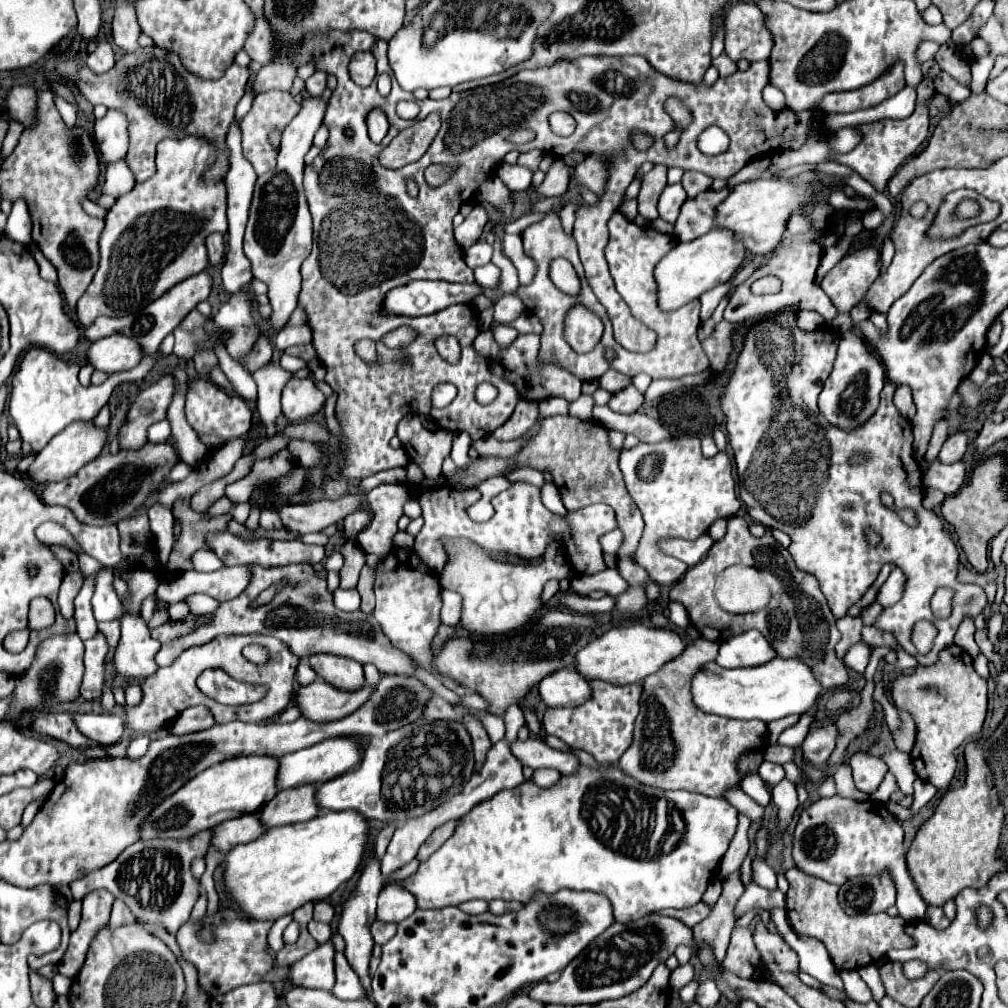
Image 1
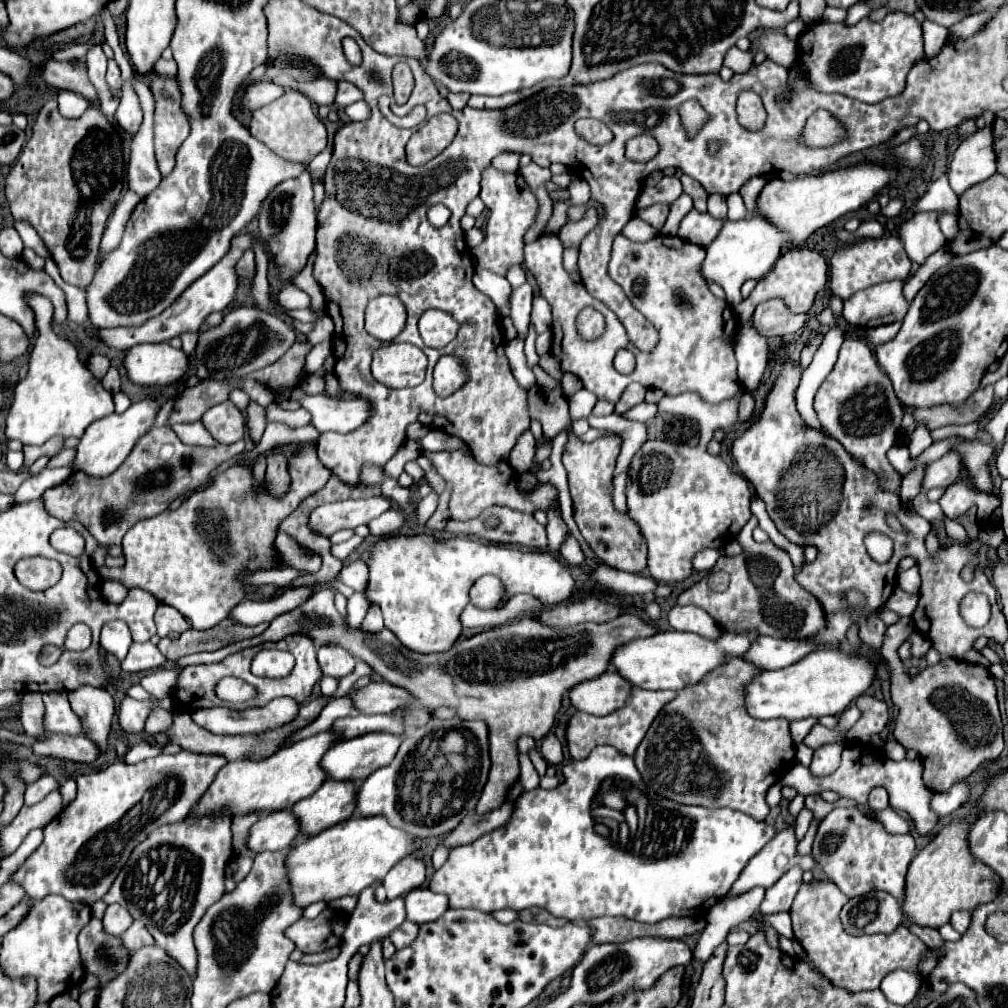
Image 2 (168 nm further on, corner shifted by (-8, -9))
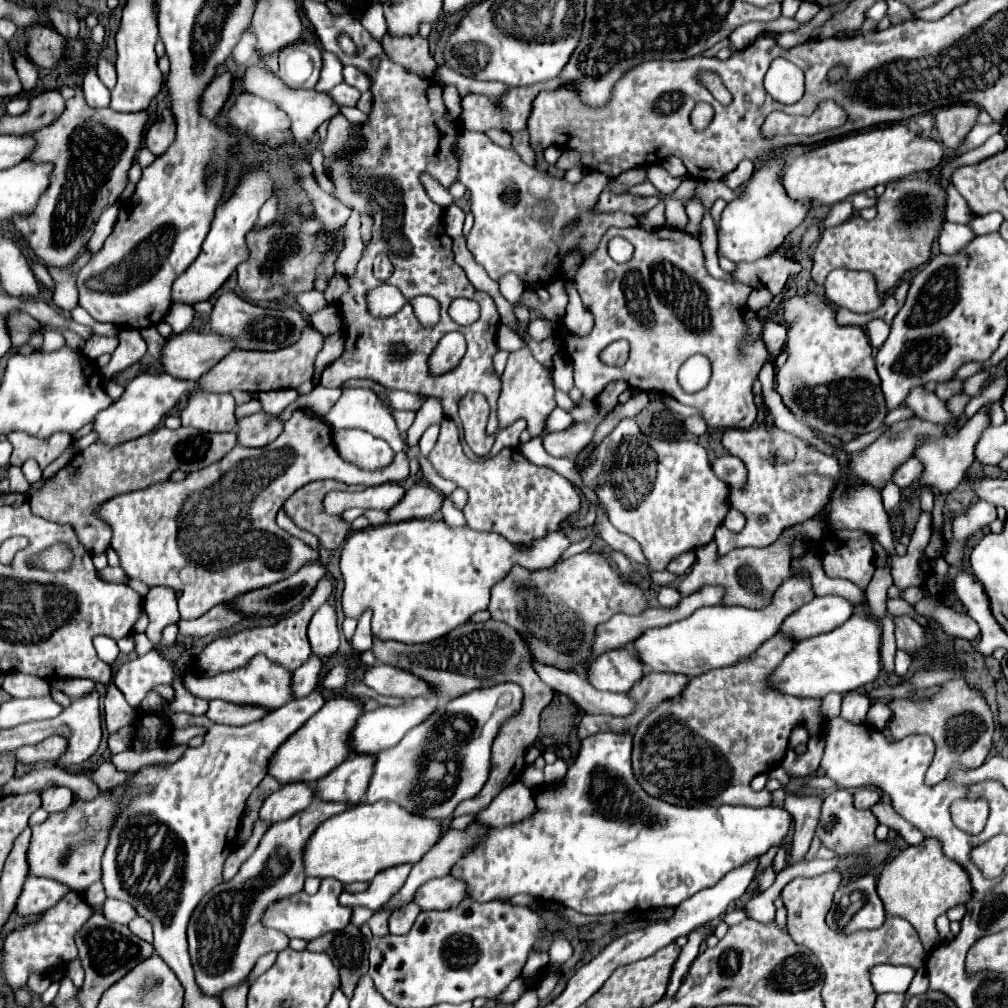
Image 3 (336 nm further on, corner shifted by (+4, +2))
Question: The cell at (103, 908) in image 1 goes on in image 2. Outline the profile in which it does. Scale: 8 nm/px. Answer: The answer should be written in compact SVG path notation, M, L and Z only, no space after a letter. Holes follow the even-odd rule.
M110 904L104 912L102 924L104 924L104 932L108 932L112 936L120 936L132 924L132 916L126 912L124 906Z

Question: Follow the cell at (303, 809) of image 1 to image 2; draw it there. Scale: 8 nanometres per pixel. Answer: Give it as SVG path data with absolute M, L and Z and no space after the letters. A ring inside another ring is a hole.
M326 780L312 796L298 800L292 806L292 814L298 820L300 834L312 836L344 822L354 816L354 794L352 782Z

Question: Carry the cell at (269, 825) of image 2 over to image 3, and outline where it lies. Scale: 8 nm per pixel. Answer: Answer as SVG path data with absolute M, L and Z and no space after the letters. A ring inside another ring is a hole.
M286 783L274 791L262 805L260 817L272 823L284 821L306 809L314 801L314 787L308 783Z

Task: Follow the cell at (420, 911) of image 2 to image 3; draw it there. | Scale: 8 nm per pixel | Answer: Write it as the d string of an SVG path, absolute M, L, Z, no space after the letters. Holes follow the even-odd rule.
M452 875L424 883L414 895L414 903L418 903L424 911L450 909L450 905L458 905L464 899L468 899L468 885Z

